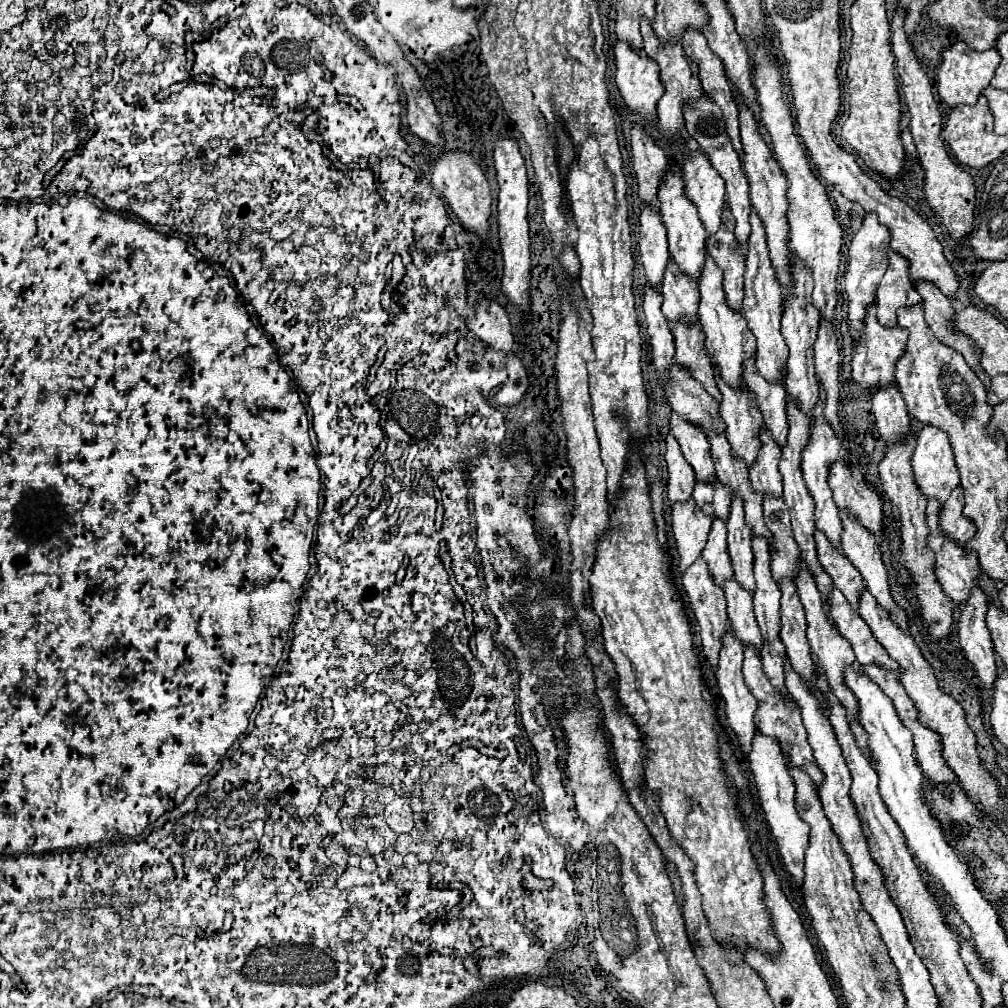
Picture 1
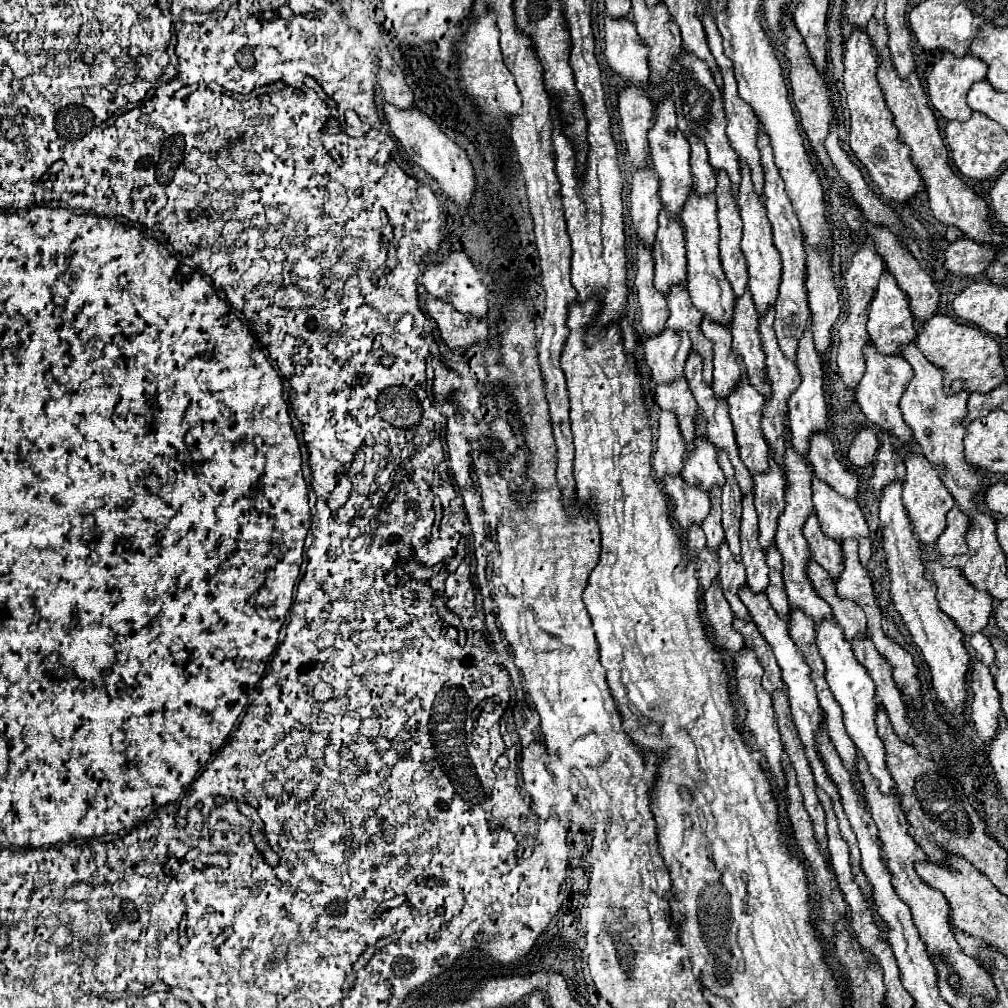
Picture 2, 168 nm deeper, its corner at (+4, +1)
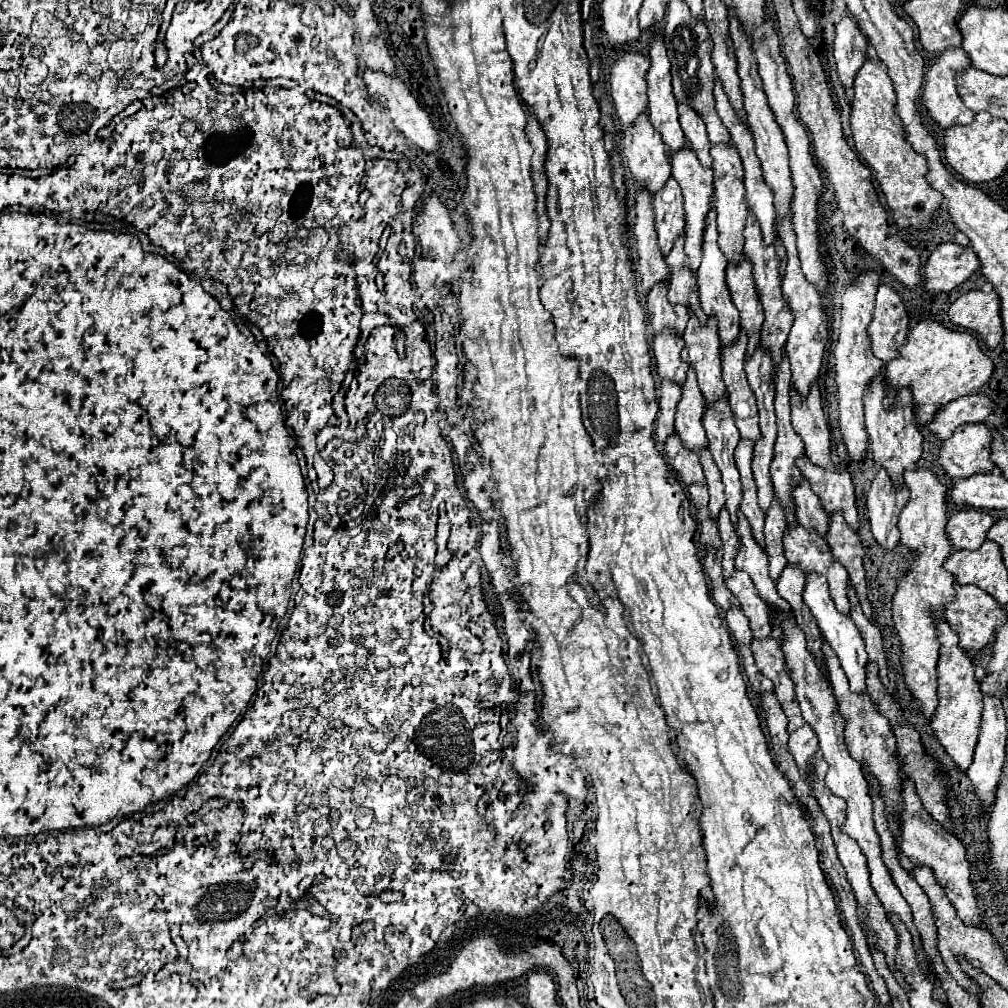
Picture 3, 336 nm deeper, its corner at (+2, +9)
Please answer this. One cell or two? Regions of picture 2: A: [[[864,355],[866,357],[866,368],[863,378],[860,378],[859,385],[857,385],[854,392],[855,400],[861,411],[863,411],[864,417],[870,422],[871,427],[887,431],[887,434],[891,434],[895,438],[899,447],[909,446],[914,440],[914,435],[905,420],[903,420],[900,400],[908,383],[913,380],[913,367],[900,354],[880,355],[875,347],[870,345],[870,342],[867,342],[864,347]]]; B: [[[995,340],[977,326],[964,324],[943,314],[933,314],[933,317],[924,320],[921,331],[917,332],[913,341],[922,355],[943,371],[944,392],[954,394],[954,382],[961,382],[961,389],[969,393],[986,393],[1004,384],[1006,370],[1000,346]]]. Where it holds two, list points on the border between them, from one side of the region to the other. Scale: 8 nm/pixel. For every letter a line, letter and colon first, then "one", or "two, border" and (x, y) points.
A: one
B: one

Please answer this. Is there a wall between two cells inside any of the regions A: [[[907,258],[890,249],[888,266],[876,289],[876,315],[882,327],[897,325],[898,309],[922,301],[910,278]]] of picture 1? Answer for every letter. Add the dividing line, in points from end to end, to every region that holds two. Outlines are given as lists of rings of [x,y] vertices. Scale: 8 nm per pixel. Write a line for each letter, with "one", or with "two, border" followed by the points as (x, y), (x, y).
A: one

